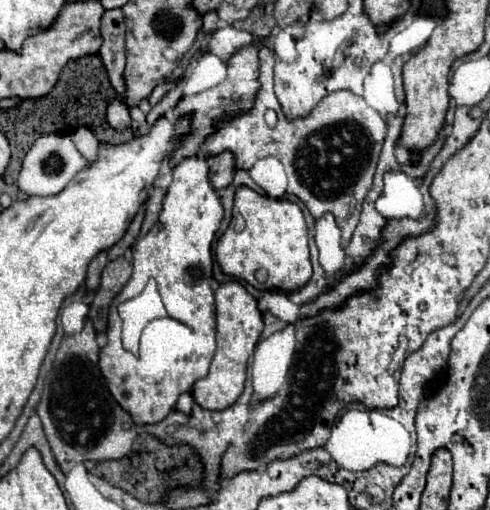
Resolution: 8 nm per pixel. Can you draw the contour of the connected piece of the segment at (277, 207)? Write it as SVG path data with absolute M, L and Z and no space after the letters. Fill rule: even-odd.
M246 186L238 188L234 200L234 216L228 230L218 240L216 260L224 274L246 280L258 290L264 288L254 278L258 270L266 270L268 274L266 290L292 292L304 286L312 278L312 264L308 248L308 228L300 206L288 200L272 200L268 196L260 196Z

